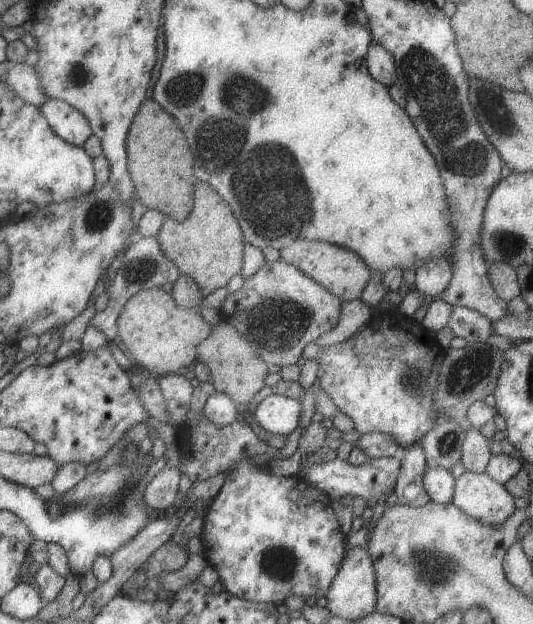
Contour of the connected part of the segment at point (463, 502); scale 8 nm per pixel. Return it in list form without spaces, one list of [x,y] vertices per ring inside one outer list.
[[[464,471],[454,480],[450,503],[487,525],[500,525],[516,510],[514,498],[485,472]]]

